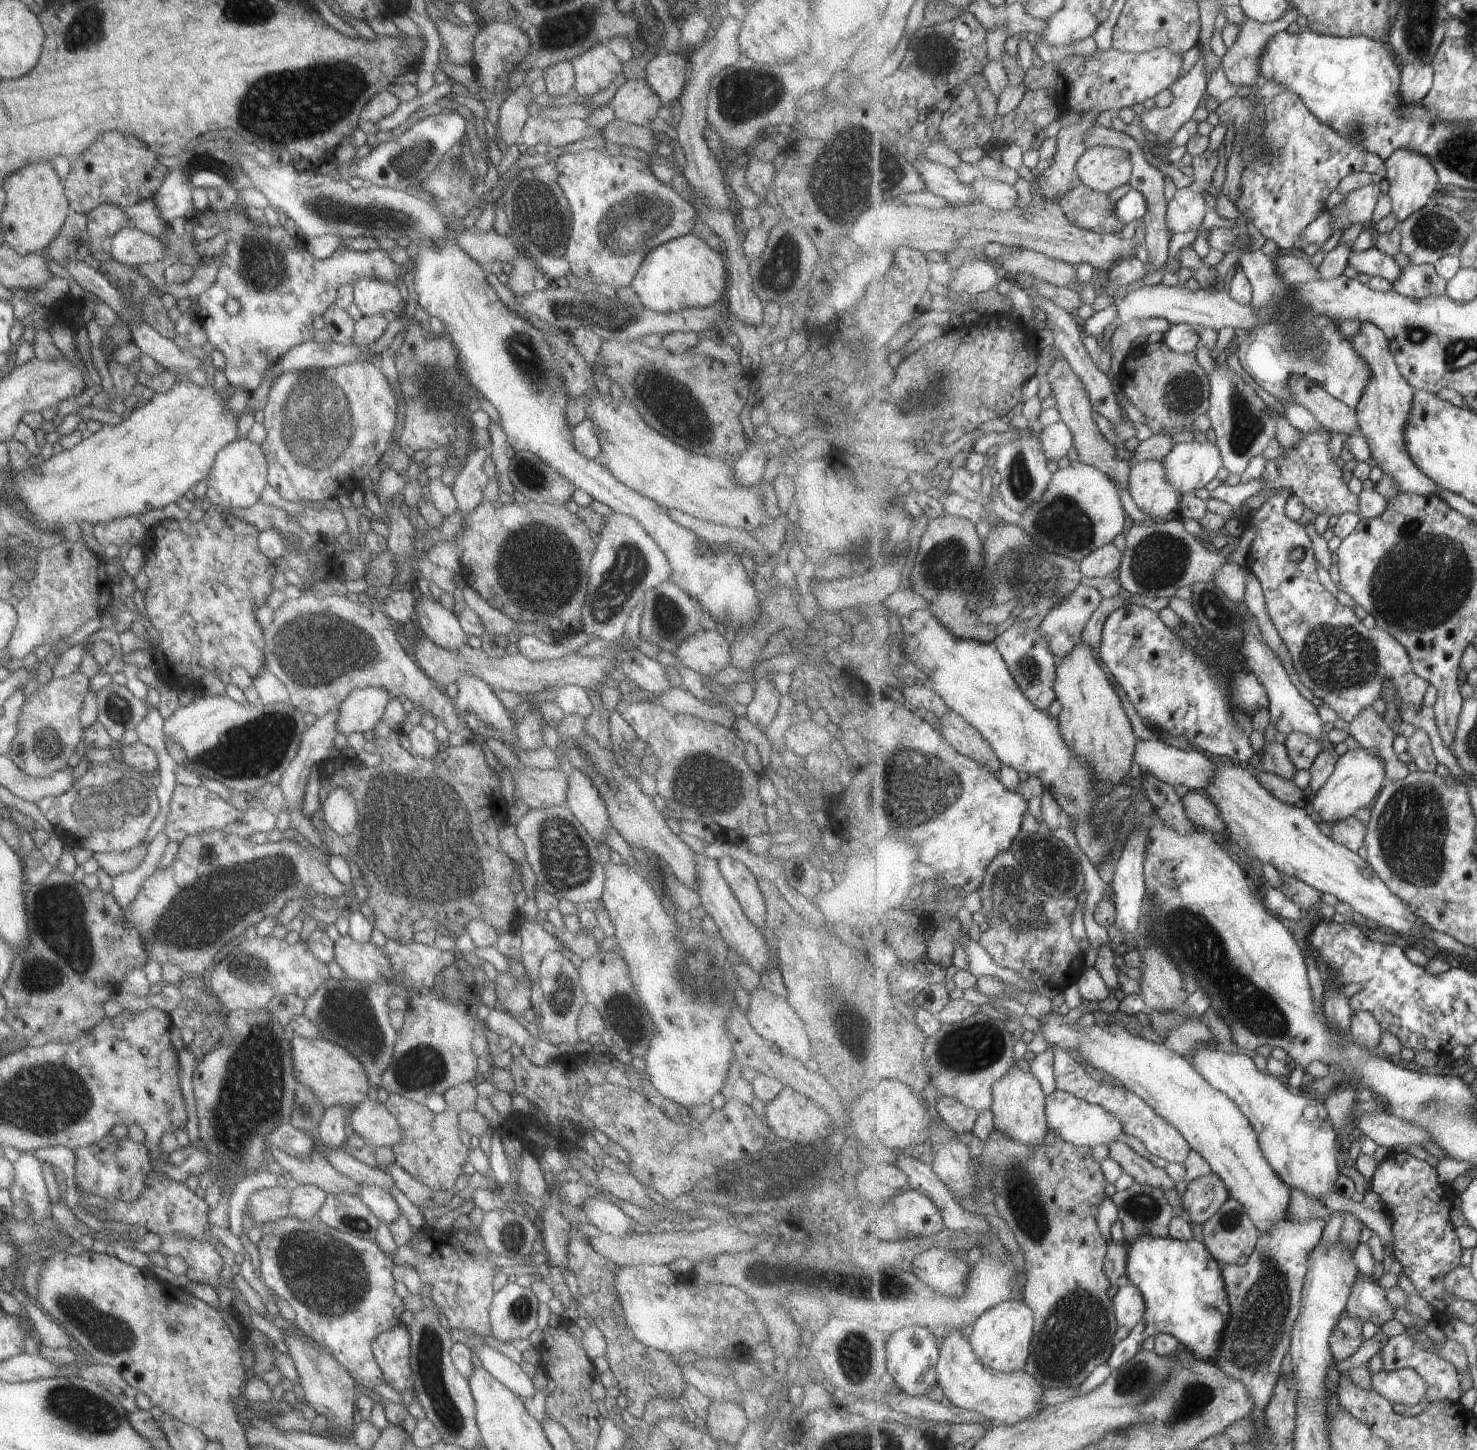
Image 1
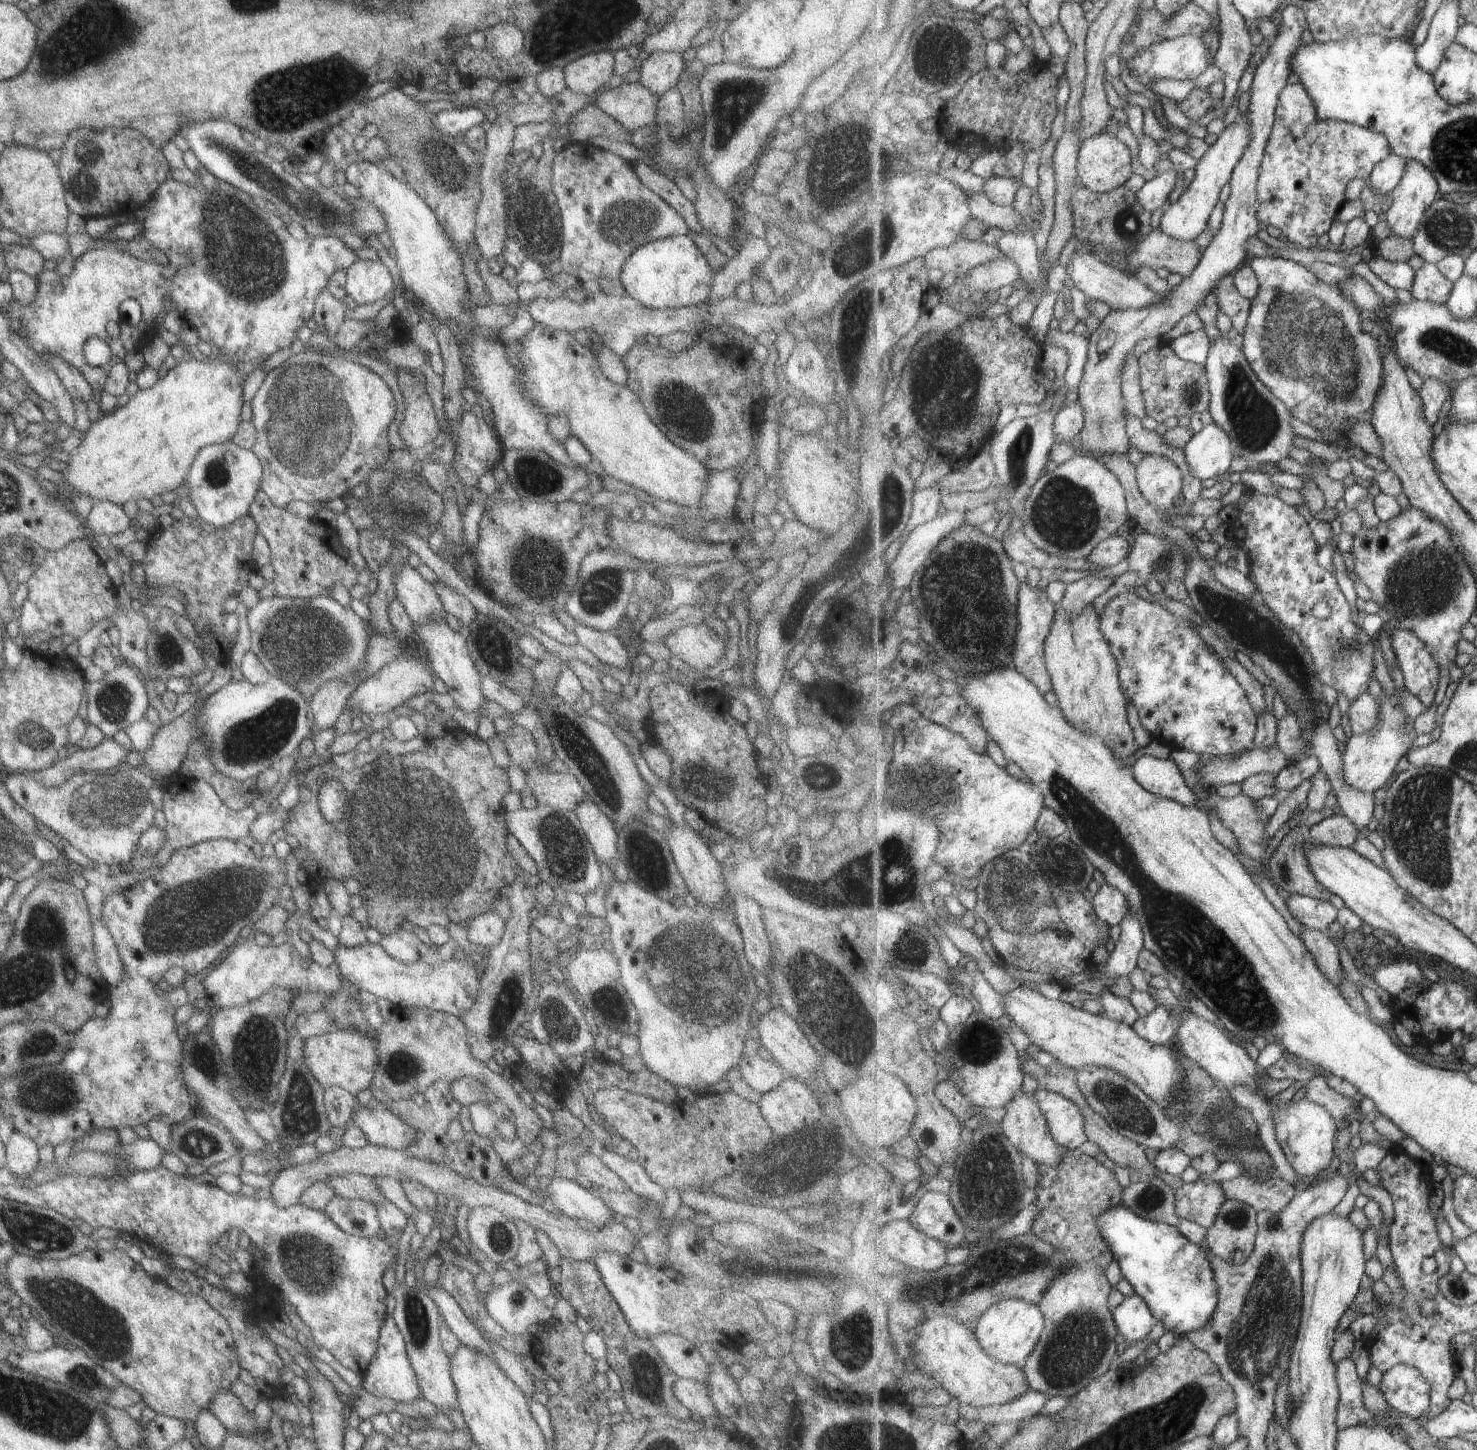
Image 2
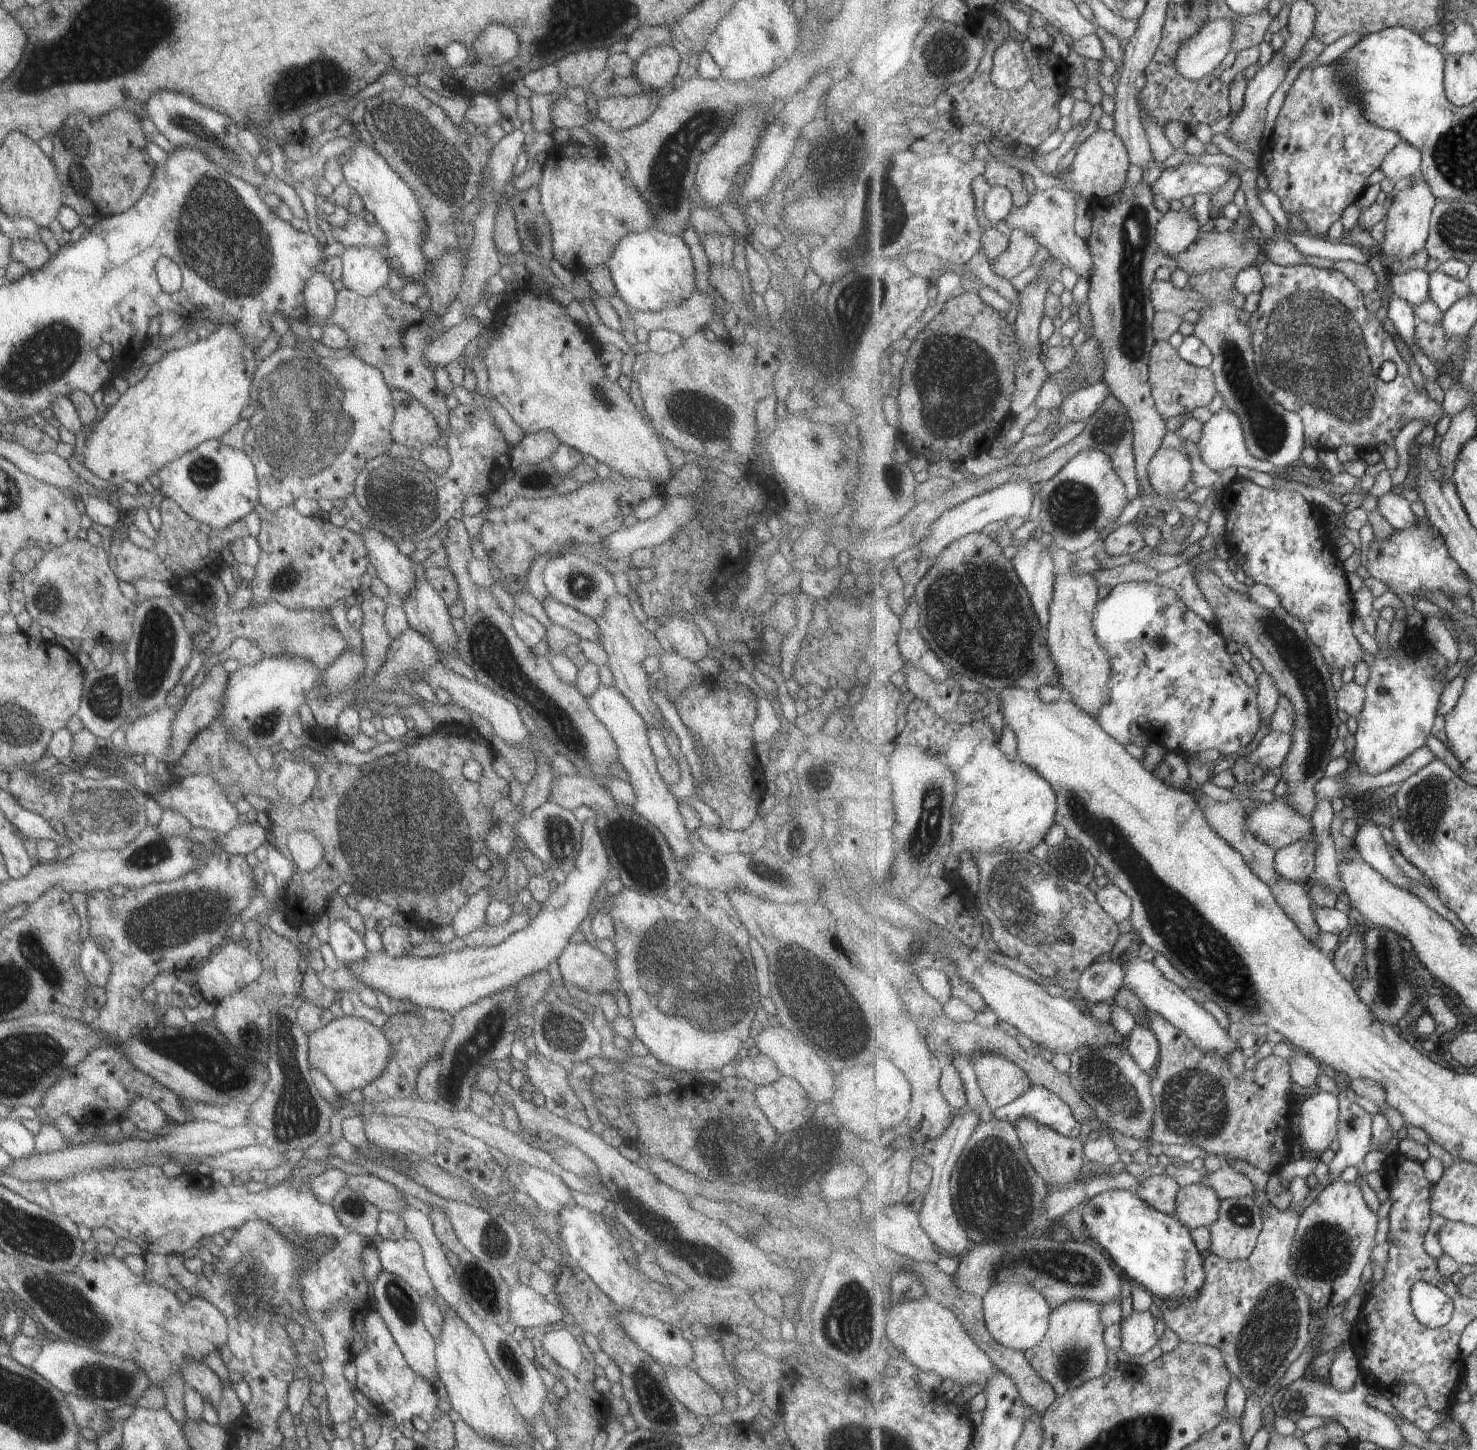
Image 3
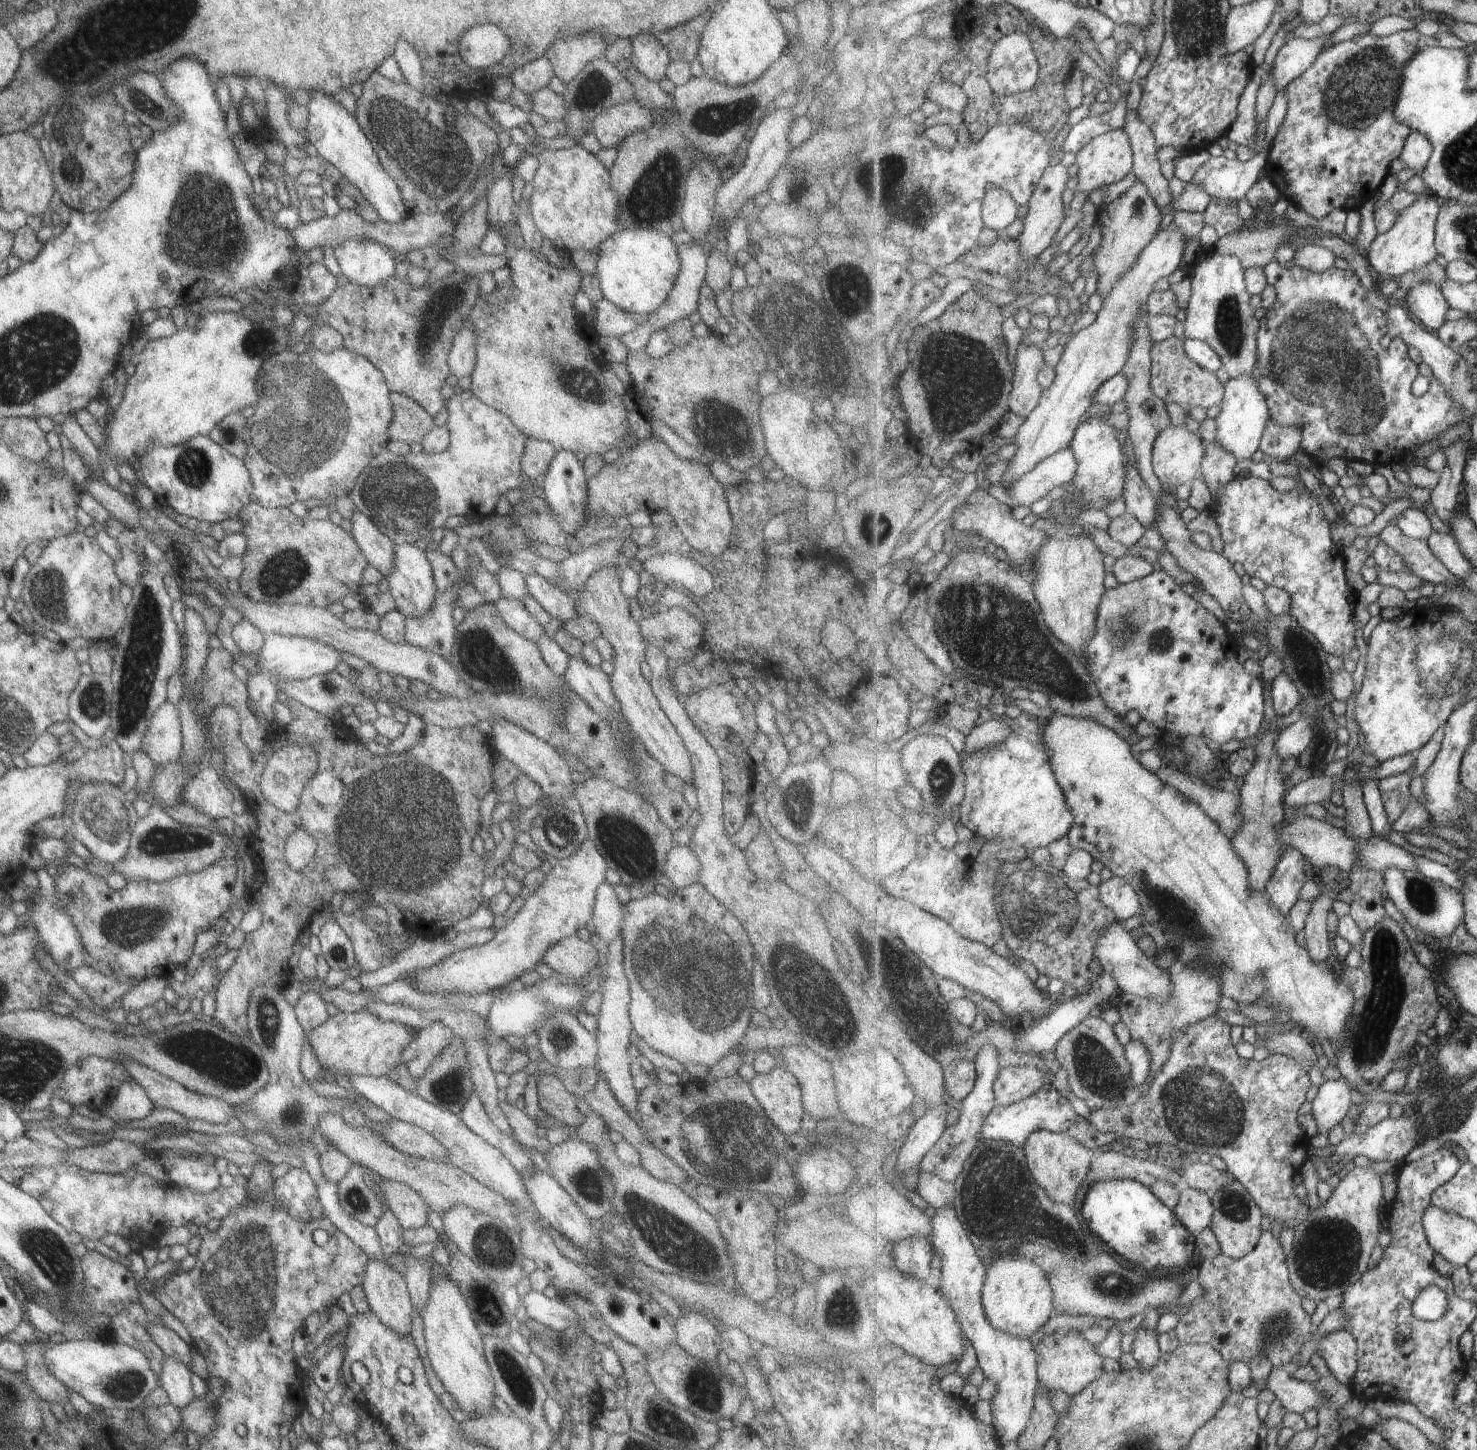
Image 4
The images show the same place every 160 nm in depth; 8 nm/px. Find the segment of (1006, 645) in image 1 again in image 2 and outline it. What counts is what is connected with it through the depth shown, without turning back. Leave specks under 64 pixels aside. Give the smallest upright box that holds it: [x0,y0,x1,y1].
[1013,565,1057,693]

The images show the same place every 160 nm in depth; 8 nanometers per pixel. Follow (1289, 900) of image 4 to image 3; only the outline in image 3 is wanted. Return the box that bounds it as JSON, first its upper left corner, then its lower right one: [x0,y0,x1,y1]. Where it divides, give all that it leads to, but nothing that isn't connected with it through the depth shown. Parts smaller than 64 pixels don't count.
[1275,839,1319,883]

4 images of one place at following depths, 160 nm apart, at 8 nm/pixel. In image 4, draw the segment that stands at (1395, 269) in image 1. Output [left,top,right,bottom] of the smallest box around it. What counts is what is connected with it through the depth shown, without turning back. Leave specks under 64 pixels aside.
[1404,281,1451,330]

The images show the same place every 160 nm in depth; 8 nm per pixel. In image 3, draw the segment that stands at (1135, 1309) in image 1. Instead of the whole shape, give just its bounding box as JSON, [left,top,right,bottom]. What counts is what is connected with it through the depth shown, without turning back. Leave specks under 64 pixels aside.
[1121,1311,1160,1358]

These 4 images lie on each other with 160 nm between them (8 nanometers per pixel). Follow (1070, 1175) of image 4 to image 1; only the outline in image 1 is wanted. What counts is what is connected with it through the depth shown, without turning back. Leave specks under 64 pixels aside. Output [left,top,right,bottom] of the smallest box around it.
[990,1068,1051,1146]

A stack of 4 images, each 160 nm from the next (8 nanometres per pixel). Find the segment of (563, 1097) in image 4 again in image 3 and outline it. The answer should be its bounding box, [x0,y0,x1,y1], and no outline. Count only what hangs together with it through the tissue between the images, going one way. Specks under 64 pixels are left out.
[523,1053,592,1129]

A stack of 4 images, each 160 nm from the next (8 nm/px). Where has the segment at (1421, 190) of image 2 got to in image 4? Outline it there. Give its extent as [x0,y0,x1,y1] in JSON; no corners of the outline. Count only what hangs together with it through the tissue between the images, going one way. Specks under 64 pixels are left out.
[1364,192,1441,279]

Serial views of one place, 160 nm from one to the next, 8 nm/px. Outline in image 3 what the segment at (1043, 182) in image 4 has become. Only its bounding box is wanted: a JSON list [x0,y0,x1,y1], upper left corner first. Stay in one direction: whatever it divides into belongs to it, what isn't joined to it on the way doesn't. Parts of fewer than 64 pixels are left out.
[991,228,1039,282]

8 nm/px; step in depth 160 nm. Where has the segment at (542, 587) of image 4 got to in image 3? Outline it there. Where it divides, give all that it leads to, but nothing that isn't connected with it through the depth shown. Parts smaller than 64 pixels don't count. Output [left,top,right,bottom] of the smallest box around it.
[541,595,598,642]

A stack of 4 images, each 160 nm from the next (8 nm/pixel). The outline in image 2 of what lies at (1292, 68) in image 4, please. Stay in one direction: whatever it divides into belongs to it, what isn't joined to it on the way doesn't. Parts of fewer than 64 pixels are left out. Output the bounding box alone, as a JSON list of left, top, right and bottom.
[1159,110,1253,241]

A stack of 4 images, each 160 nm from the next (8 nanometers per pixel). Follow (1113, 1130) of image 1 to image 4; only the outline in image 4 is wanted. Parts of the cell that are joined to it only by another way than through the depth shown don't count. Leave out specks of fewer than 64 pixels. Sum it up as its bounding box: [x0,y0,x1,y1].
[980,1082,1120,1152]

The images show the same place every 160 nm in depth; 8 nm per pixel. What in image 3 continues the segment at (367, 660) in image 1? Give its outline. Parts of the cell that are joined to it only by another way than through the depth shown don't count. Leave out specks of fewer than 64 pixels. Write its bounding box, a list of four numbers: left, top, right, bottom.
[201,575,346,671]

